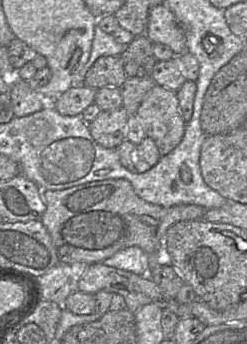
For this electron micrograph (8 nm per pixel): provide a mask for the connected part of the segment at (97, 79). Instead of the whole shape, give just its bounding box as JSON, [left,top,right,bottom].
[83,56,126,89]

